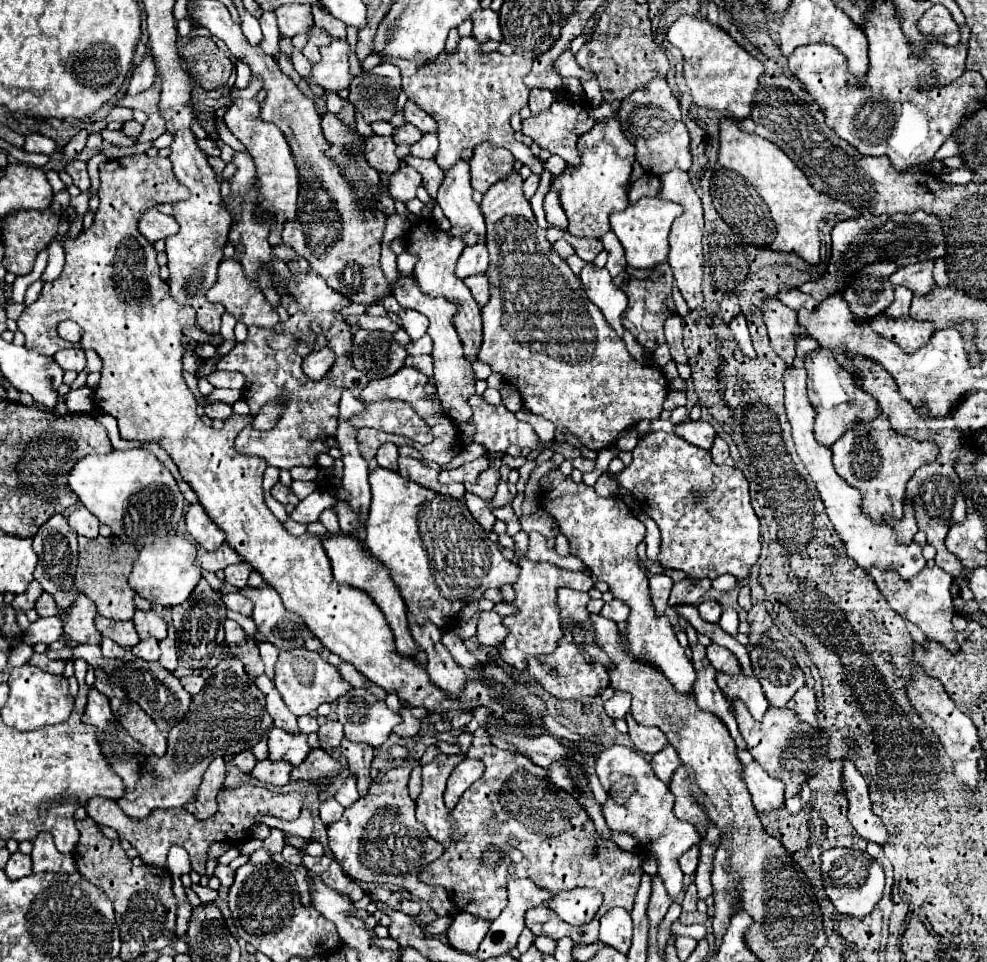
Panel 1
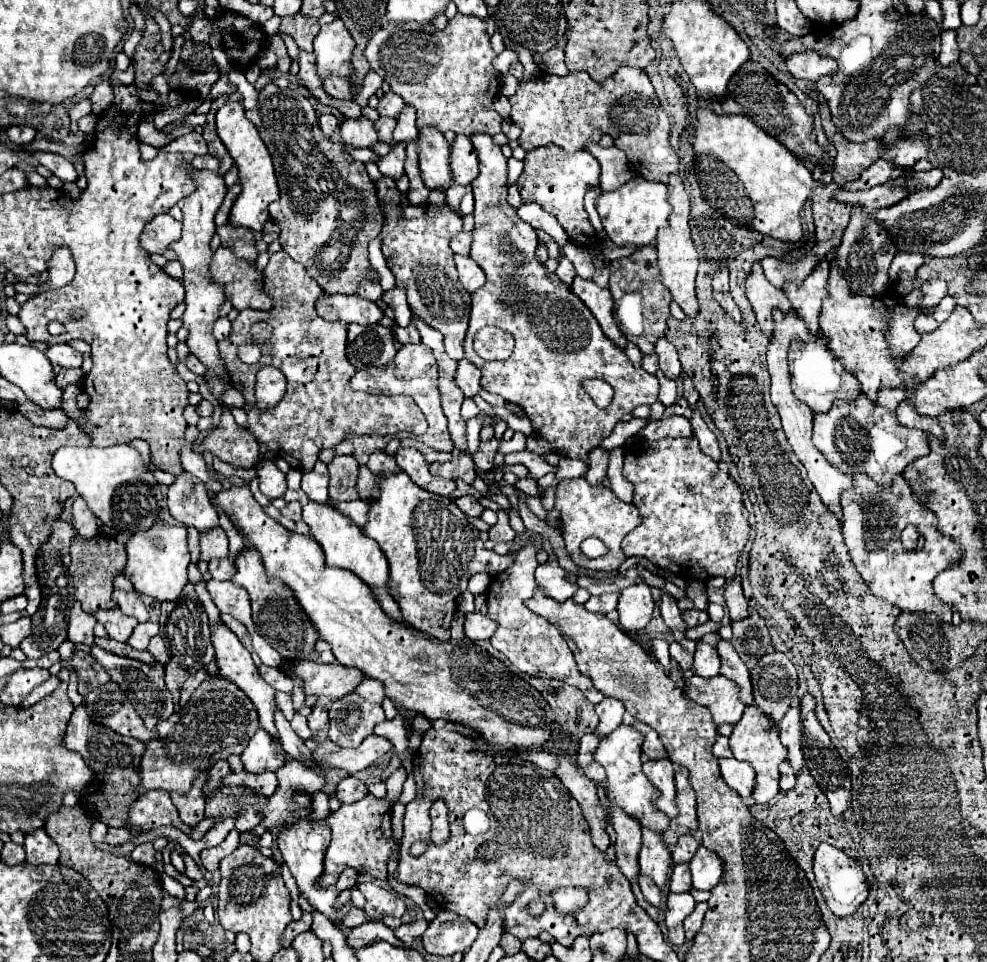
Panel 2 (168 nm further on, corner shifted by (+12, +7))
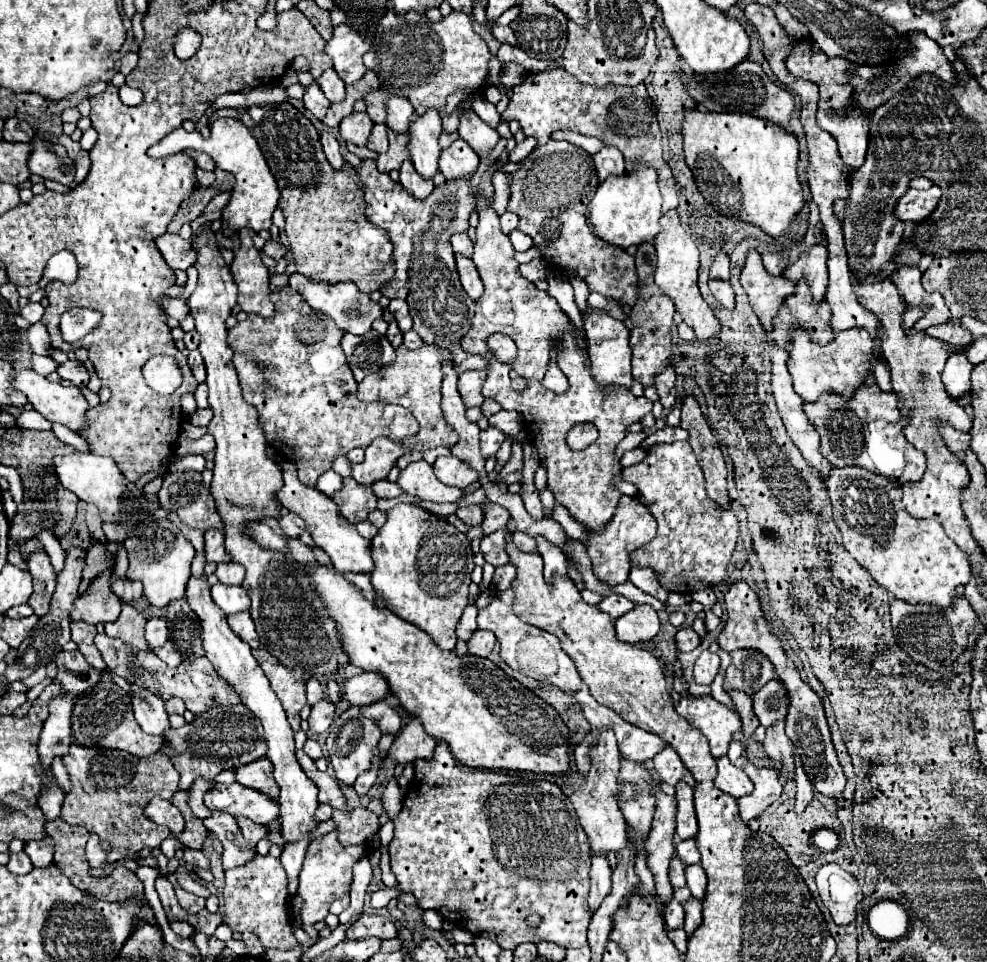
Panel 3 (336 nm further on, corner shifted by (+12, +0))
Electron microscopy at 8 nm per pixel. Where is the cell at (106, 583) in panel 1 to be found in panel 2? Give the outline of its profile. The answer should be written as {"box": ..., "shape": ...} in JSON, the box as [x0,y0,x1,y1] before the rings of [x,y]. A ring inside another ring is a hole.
{"box":[70,535,126,613],"shape":[[[96,535],[94,539],[82,539],[76,537],[70,549],[72,563],[70,563],[70,577],[74,583],[74,599],[80,601],[82,609],[86,613],[94,613],[100,609],[112,609],[112,579],[120,571],[124,571],[126,565],[126,549],[116,539],[106,535]]]}

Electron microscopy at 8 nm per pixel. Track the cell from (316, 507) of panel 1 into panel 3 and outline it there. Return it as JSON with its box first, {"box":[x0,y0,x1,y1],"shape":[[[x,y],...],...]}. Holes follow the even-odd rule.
{"box":[280,514,304,536],"shape":[[[286,514],[280,516],[280,526],[288,536],[300,536],[304,532],[304,520],[298,518],[298,514]]]}

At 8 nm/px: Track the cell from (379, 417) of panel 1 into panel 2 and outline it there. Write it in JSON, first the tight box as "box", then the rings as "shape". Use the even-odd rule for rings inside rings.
{"box":[218,251,428,471],"shape":[[[278,251],[270,255],[264,275],[266,291],[270,293],[274,307],[266,313],[254,309],[240,311],[232,321],[230,335],[218,343],[232,383],[246,399],[244,411],[248,415],[248,431],[260,443],[264,443],[276,457],[286,459],[290,467],[310,471],[322,449],[336,447],[348,435],[396,435],[398,431],[410,431],[414,435],[426,433],[428,423],[412,397],[386,397],[350,389],[350,379],[357,369],[346,357],[346,325],[340,321],[324,321],[316,313],[314,303],[324,291],[300,263],[292,261],[284,251]],[[258,321],[272,325],[272,337],[270,341],[260,343],[260,363],[246,365],[238,359],[236,347],[252,343],[250,327]],[[264,365],[274,365],[286,373],[288,391],[274,409],[258,411],[254,407],[254,379],[256,371]]]}

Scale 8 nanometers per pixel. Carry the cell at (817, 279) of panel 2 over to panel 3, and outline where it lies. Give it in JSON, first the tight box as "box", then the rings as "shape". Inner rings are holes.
{"box":[784,244,828,304],"shape":[[[818,244],[812,250],[808,250],[806,254],[802,254],[798,258],[798,262],[794,262],[786,272],[784,278],[792,280],[792,282],[800,282],[806,280],[814,298],[814,304],[820,304],[824,300],[826,294],[826,284],[828,284],[828,268],[826,268],[826,246]]]}

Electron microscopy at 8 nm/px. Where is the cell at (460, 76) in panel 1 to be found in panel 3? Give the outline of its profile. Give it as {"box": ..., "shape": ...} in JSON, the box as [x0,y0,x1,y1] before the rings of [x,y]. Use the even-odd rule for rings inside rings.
{"box":[364,6,492,134],"shape":[[[388,6],[388,14],[380,20],[372,48],[364,56],[366,68],[376,72],[380,84],[388,86],[390,94],[410,100],[416,114],[436,110],[442,118],[444,132],[448,134],[458,130],[460,112],[472,110],[470,102],[474,92],[486,88],[490,60],[492,52],[474,32],[468,14],[454,10],[448,18],[430,22],[420,14],[392,14],[392,6]],[[454,92],[464,92],[464,102],[460,102],[460,106],[448,114],[446,98]]]}

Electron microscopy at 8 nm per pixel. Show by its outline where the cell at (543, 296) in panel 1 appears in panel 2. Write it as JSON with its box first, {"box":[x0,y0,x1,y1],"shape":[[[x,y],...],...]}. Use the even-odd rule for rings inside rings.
{"box":[464,133,658,463],"shape":[[[476,133],[470,137],[474,149],[480,159],[480,175],[474,179],[474,199],[476,199],[476,225],[472,231],[472,249],[470,257],[478,263],[478,267],[486,273],[486,285],[472,293],[472,313],[470,327],[464,339],[464,355],[482,371],[482,389],[488,393],[496,393],[504,397],[504,401],[520,405],[528,419],[532,421],[532,429],[542,439],[554,445],[560,457],[578,457],[588,463],[588,453],[596,449],[604,437],[608,437],[614,425],[638,405],[652,405],[658,399],[658,379],[648,375],[644,369],[636,369],[624,351],[620,351],[600,329],[594,315],[588,307],[564,285],[556,275],[550,275],[546,267],[534,257],[538,247],[536,231],[524,223],[516,211],[506,203],[508,187],[506,187],[506,157],[500,151],[500,145],[494,143],[490,135]],[[484,325],[494,325],[506,329],[514,335],[516,347],[508,361],[484,361],[472,349],[472,339],[478,329]],[[582,379],[604,379],[614,389],[614,401],[606,409],[598,409],[592,397],[580,385]]]}

